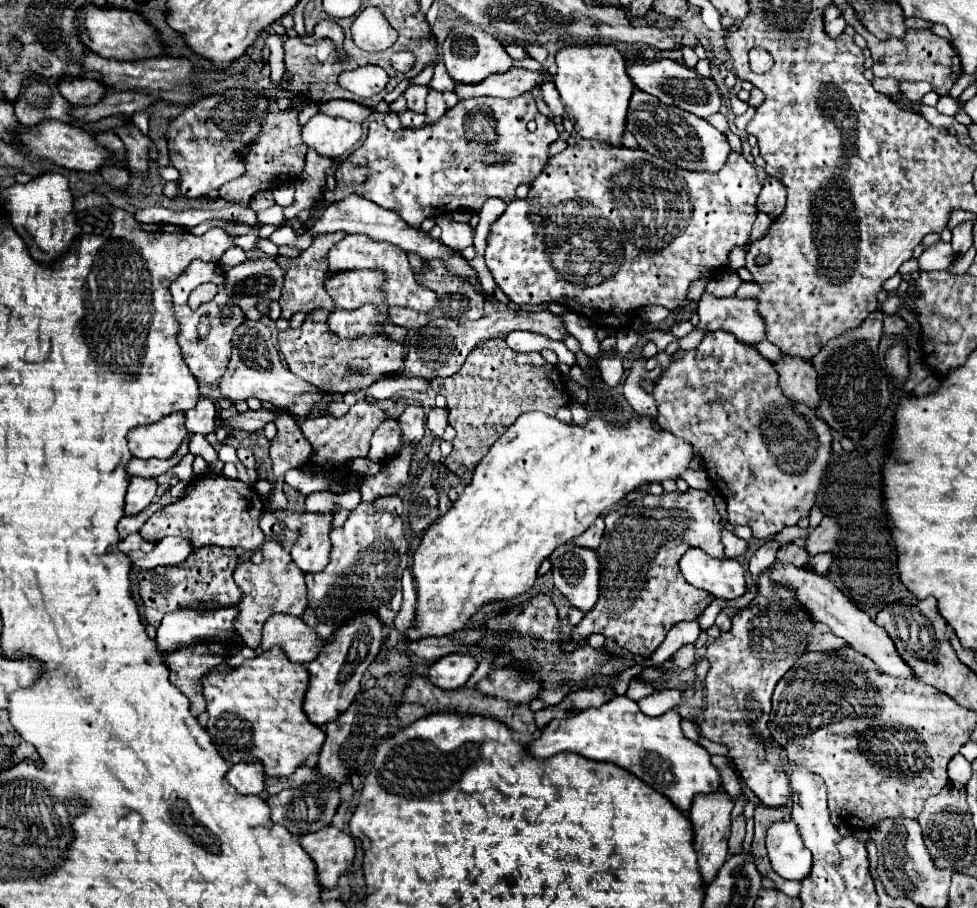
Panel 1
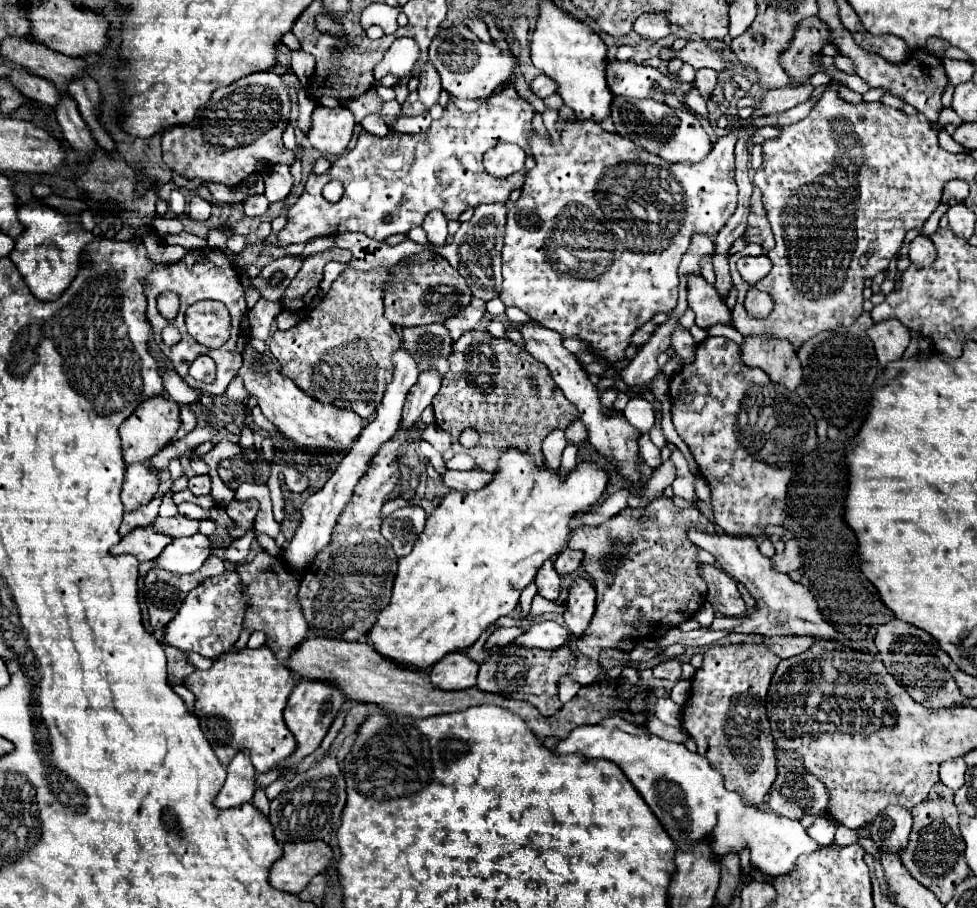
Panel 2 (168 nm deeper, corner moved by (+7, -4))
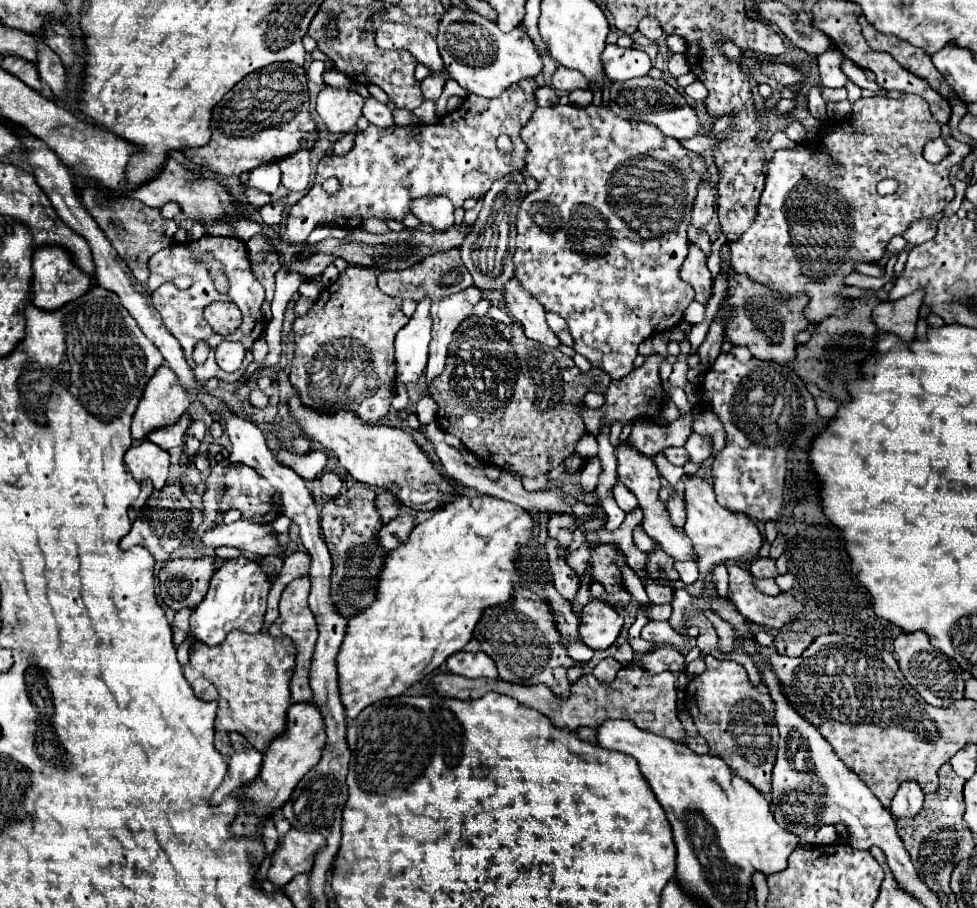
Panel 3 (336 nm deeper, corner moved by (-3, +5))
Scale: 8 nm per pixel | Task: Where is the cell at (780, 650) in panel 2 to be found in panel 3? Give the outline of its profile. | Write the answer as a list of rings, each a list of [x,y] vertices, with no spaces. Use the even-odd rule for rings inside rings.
[[[778,631],[774,635],[774,647],[782,655],[798,657],[804,653],[804,649],[814,641],[810,633],[800,633],[800,631]]]

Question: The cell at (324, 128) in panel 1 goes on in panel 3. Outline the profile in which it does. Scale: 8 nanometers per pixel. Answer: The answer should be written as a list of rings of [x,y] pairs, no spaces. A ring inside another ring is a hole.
[[[326,85],[318,93],[316,111],[326,123],[330,133],[346,135],[356,129],[356,121],[362,115],[362,105],[364,105],[364,99],[356,91],[334,89]]]

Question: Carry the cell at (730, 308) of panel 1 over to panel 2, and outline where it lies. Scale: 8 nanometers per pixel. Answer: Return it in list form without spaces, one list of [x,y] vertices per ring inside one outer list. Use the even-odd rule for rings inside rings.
[[[692,274],[688,278],[688,306],[696,314],[696,324],[700,328],[710,328],[714,324],[732,324],[732,314],[722,302],[712,284],[702,276]]]

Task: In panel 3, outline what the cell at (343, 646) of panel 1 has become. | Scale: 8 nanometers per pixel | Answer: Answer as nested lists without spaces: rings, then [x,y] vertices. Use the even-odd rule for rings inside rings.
[[[304,701],[302,705],[290,705],[288,709],[288,723],[286,723],[286,733],[278,739],[274,739],[272,745],[264,751],[262,761],[262,771],[260,775],[244,787],[244,797],[246,797],[246,807],[238,815],[238,819],[232,825],[232,831],[236,835],[254,835],[256,827],[262,825],[262,821],[272,815],[274,809],[282,807],[298,781],[320,761],[322,757],[322,745],[326,745],[326,725],[322,725],[322,713],[318,713],[318,705],[314,701]]]

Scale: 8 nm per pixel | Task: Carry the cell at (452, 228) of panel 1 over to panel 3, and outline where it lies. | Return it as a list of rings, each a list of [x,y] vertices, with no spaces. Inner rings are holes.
[[[422,197],[412,201],[412,213],[434,229],[450,229],[454,225],[454,207],[446,197]]]

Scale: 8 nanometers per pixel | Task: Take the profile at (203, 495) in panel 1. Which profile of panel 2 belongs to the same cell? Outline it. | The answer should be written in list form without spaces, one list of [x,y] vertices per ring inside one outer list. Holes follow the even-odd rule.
[[[174,516],[174,518],[156,518],[154,526],[156,530],[172,536],[172,538],[182,538],[182,536],[192,536],[198,532],[200,520],[188,520],[184,516]]]

